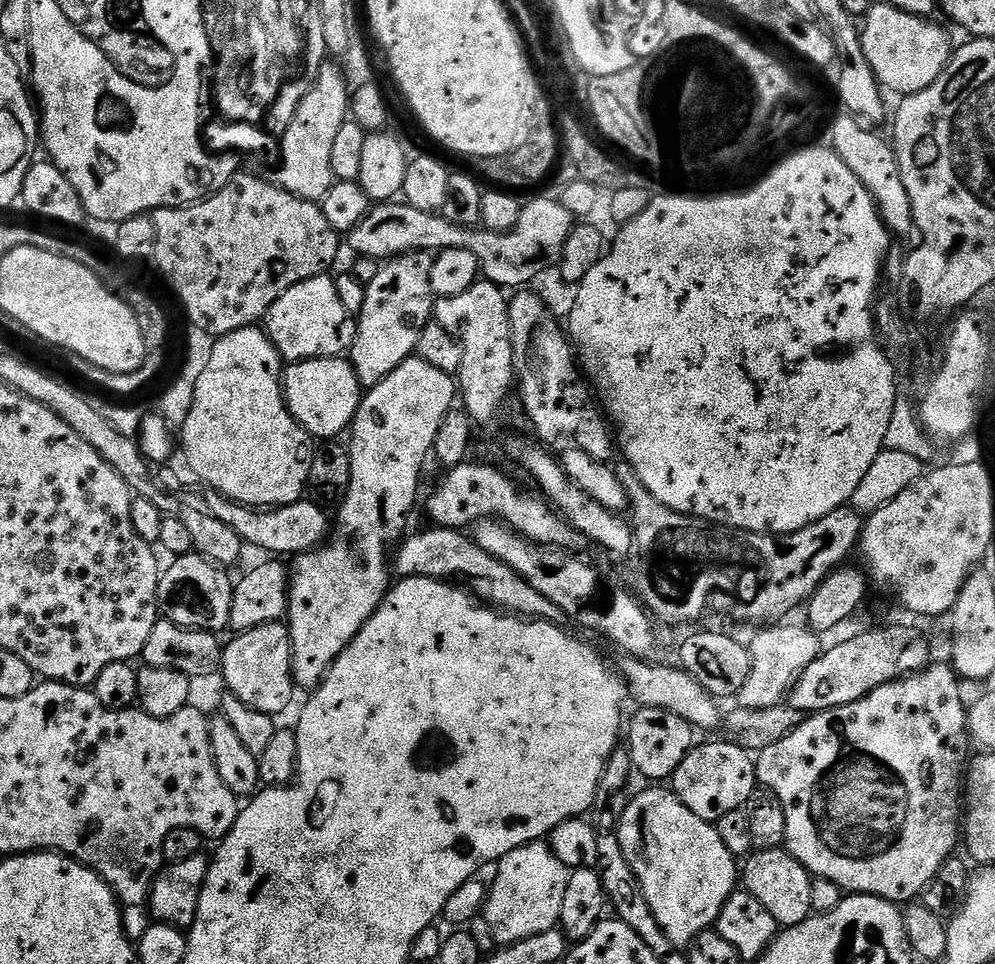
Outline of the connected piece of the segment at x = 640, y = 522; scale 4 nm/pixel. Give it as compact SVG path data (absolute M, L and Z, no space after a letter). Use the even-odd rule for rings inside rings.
M620 462L620 465L615 465L614 468L618 482L622 484L628 499L628 512L630 513L630 523L632 526L632 543L635 551L640 551L640 561L636 564L636 569L632 572L632 584L630 583L630 591L645 609L657 621L661 620L664 624L684 624L687 620L696 620L700 616L700 612L704 612L709 608L712 612L717 612L720 616L729 616L732 620L737 620L740 624L756 624L759 620L762 622L776 622L787 612L792 612L796 607L807 605L808 599L818 590L818 586L824 581L831 572L836 571L845 563L844 560L848 554L857 547L860 541L860 530L862 527L861 513L853 512L851 507L845 506L836 508L830 514L826 514L826 518L818 518L810 526L806 526L797 532L788 532L785 536L773 536L766 532L747 532L741 528L724 528L720 524L711 524L709 520L703 520L697 516L687 516L681 512L670 510L666 506L662 506L658 502L658 498L654 498L654 494L650 494L650 490L646 490L646 486L642 486L642 482L638 478L638 474L634 474L634 470L627 462Z

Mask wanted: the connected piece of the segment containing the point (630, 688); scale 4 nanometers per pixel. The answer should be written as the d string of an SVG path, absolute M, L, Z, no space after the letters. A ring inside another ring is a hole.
M624 656L618 664L621 680L633 705L642 708L661 708L670 710L670 714L678 714L686 723L692 725L693 729L720 728L722 724L722 711L717 701L689 672L679 666L667 668L664 664L648 664L647 659L635 656Z

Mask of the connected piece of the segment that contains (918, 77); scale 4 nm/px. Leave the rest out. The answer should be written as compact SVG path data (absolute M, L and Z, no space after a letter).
M886 2L873 3L862 20L860 45L866 54L866 62L874 70L876 79L885 89L899 94L911 94L926 90L942 74L948 64L950 47L948 36L932 24L931 19L906 14Z

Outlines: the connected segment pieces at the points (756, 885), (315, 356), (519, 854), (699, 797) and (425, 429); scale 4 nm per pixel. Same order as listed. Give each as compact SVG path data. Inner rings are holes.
M783 847L753 851L742 864L743 891L754 894L754 898L758 898L762 906L766 906L766 911L774 914L777 925L784 928L801 924L813 915L810 906L810 886L813 879L812 873L807 872Z
M328 274L315 276L306 282L298 282L298 286L287 288L268 307L262 327L281 357L288 362L340 358L356 340L356 320L353 313L342 306L335 279L331 275L328 277Z
M547 843L523 844L518 850L500 857L496 881L490 884L482 914L497 945L507 946L555 929L560 923L562 898L570 869L553 855Z
M735 742L727 743L697 743L670 777L670 788L676 797L694 814L698 814L698 818L709 822L722 818L722 814L741 811L747 805L750 794L758 787L756 766L748 749Z
M419 358L404 360L386 378L382 378L382 382L363 393L350 425L352 441L346 444L350 458L348 489L338 505L340 513L334 516L335 527L336 524L340 527L340 540L329 539L311 552L301 552L290 564L286 627L292 643L292 679L299 687L301 684L307 690L315 689L338 654L384 603L384 596L390 587L388 544L395 545L405 531L403 528L408 524L408 515L416 504L424 459L429 459L435 435L448 412L453 411L455 404L452 403L455 400L457 403L457 381Z

